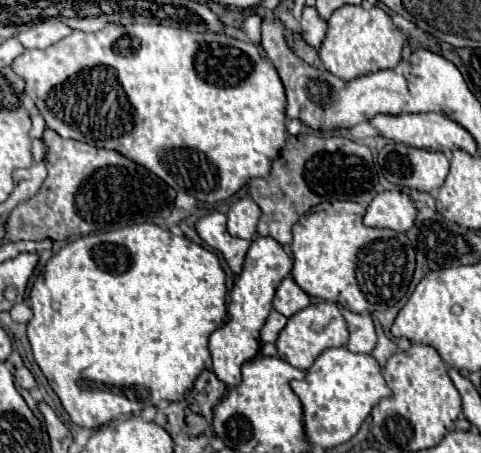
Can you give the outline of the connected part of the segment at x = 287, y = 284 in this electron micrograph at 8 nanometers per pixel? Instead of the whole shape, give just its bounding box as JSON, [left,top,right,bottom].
[274,275,310,317]

